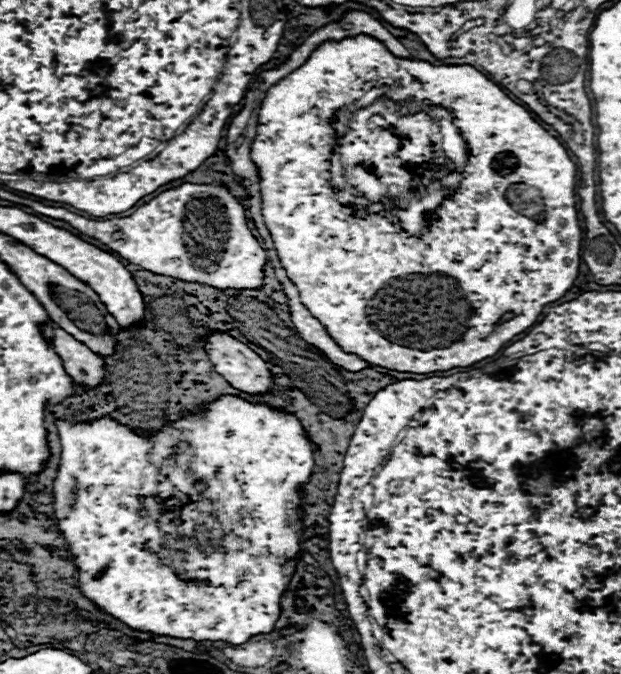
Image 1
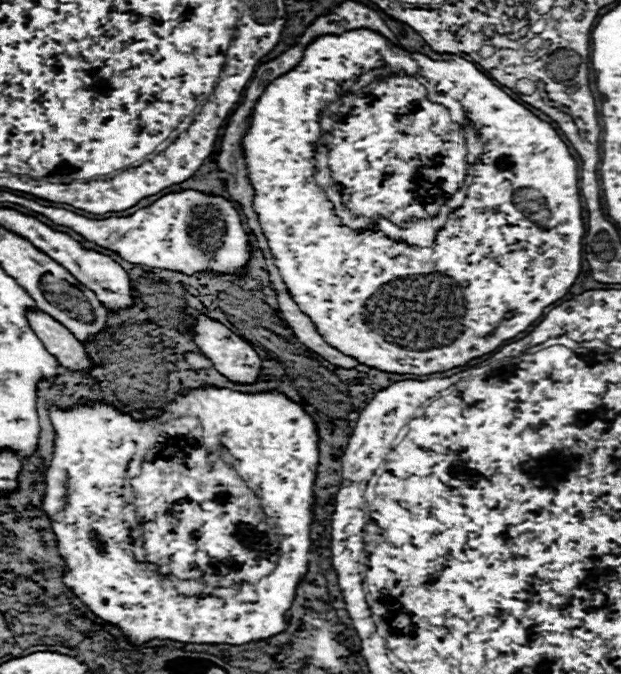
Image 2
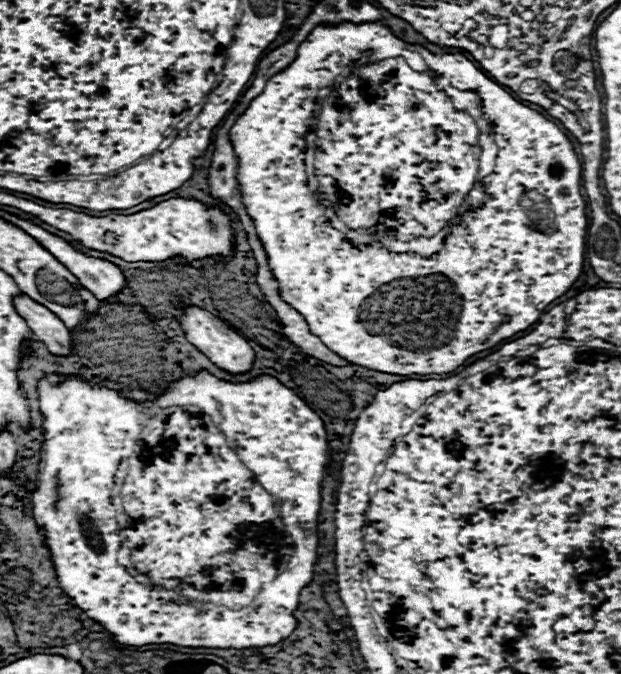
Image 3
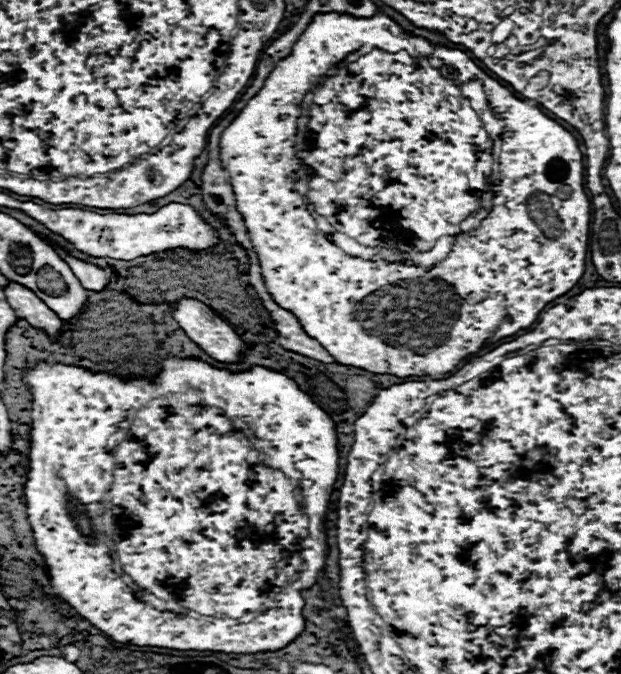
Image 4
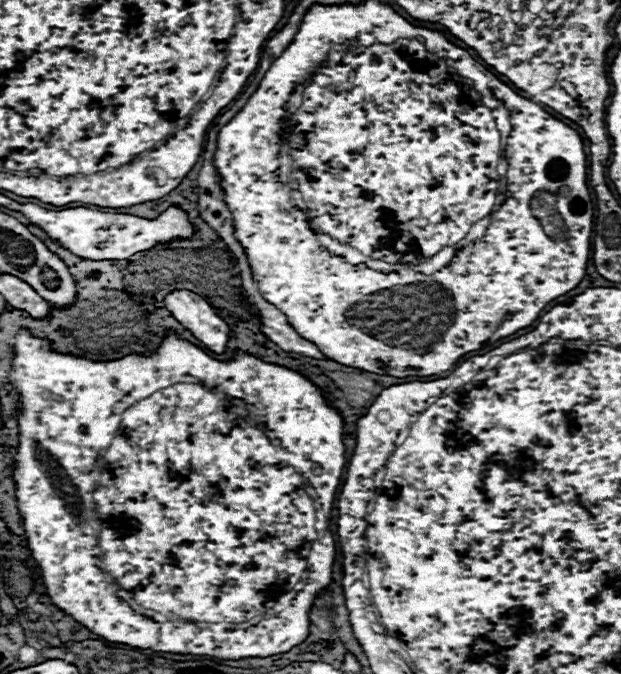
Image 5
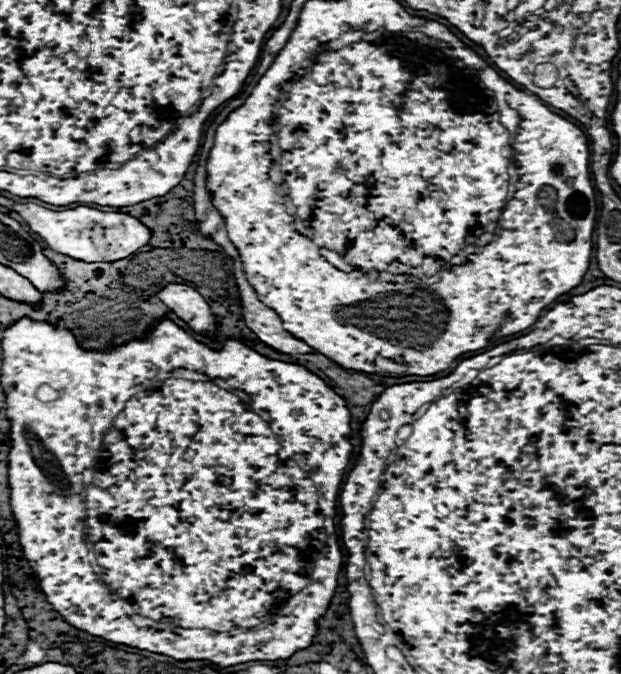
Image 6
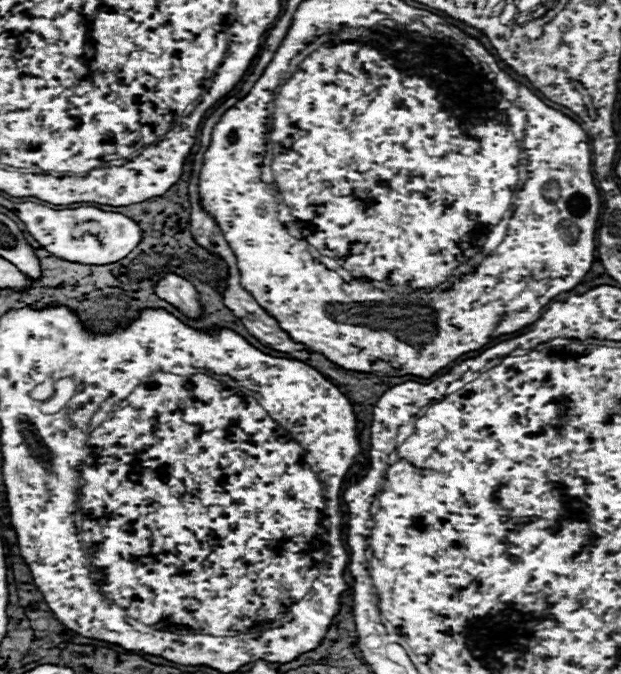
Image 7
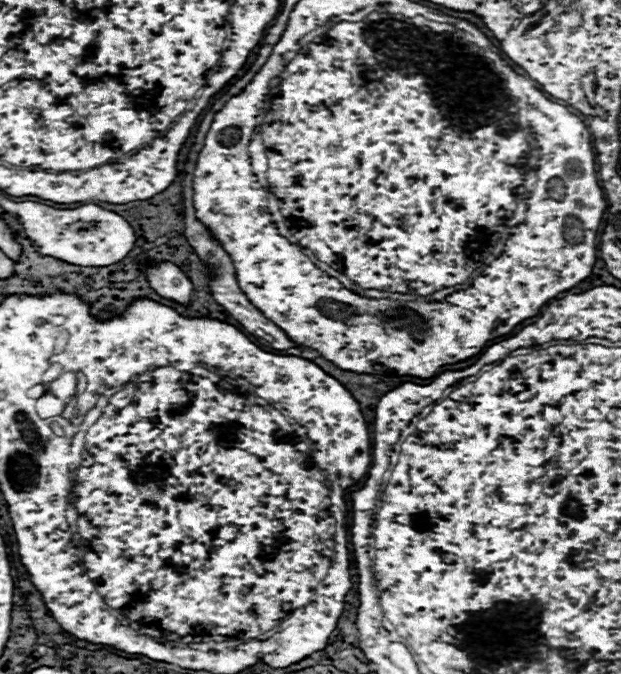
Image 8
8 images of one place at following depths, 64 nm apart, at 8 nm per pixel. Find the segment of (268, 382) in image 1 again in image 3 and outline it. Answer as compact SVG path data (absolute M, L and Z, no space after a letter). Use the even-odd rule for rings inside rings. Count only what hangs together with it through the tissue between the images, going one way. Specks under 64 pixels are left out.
M188 306L182 312L182 316L178 318L178 322L180 322L180 328L184 330L188 342L192 342L202 354L206 354L218 368L222 368L230 374L244 374L250 370L250 366L254 362L254 350L238 332L234 332L224 320L216 318L212 312L204 310L200 306Z

